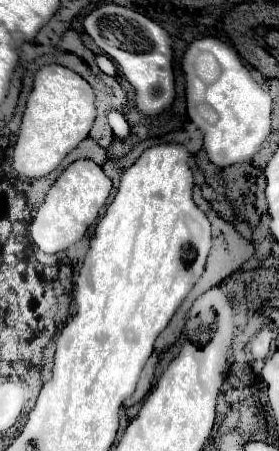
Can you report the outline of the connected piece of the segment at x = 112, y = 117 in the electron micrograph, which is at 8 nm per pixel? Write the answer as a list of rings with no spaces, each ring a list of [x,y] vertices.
[[[110,110],[107,118],[116,137],[120,137],[120,139],[128,137],[128,123],[122,113],[119,113],[116,110]]]

